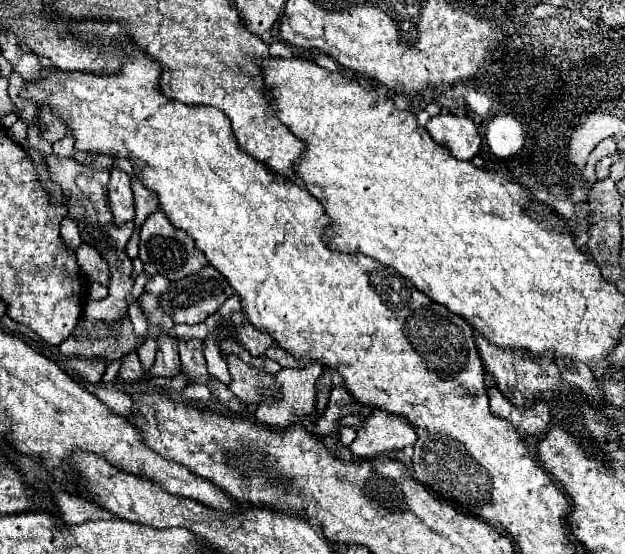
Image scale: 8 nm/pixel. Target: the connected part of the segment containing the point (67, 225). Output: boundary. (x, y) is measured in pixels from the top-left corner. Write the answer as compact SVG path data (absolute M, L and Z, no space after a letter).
M65 216L61 222L60 233L65 242L65 244L76 251L82 243L82 240L79 235L79 229L73 218Z

